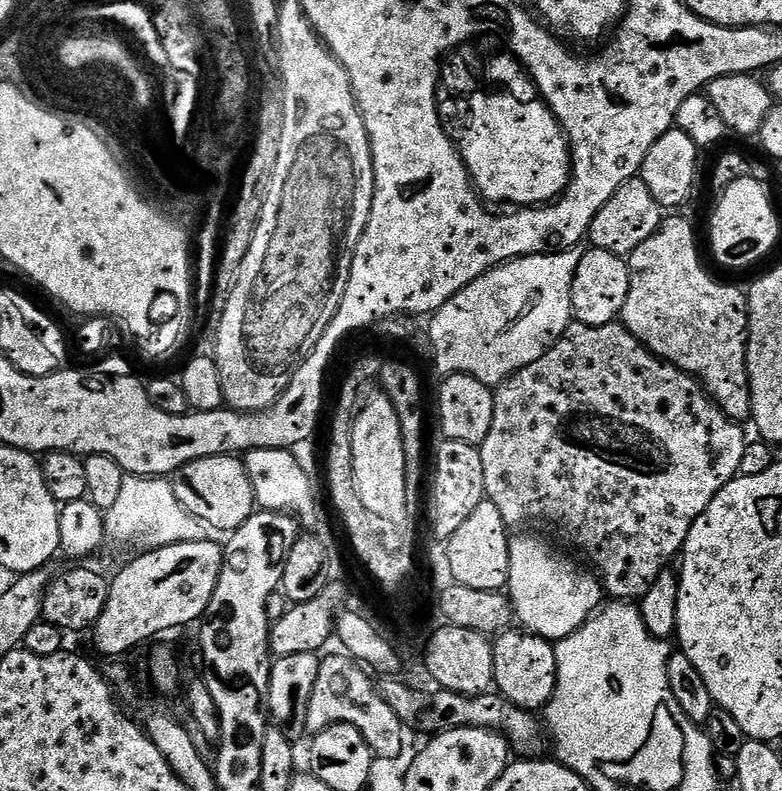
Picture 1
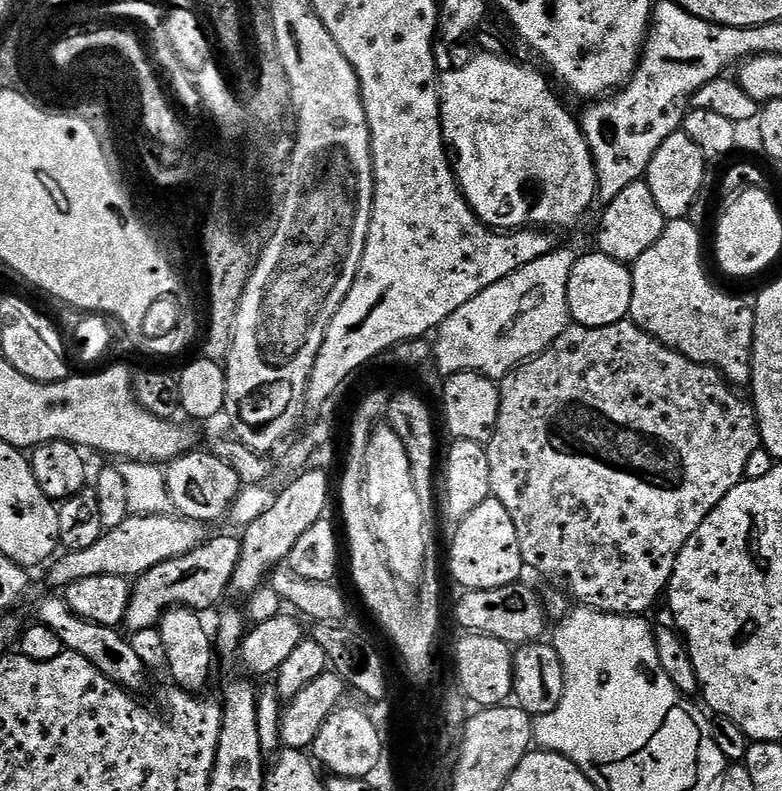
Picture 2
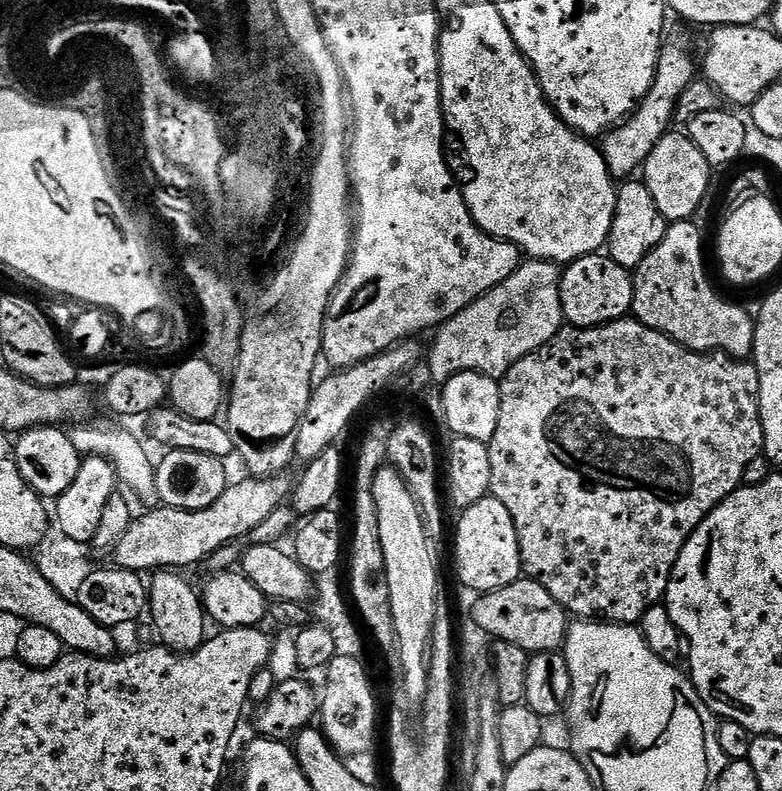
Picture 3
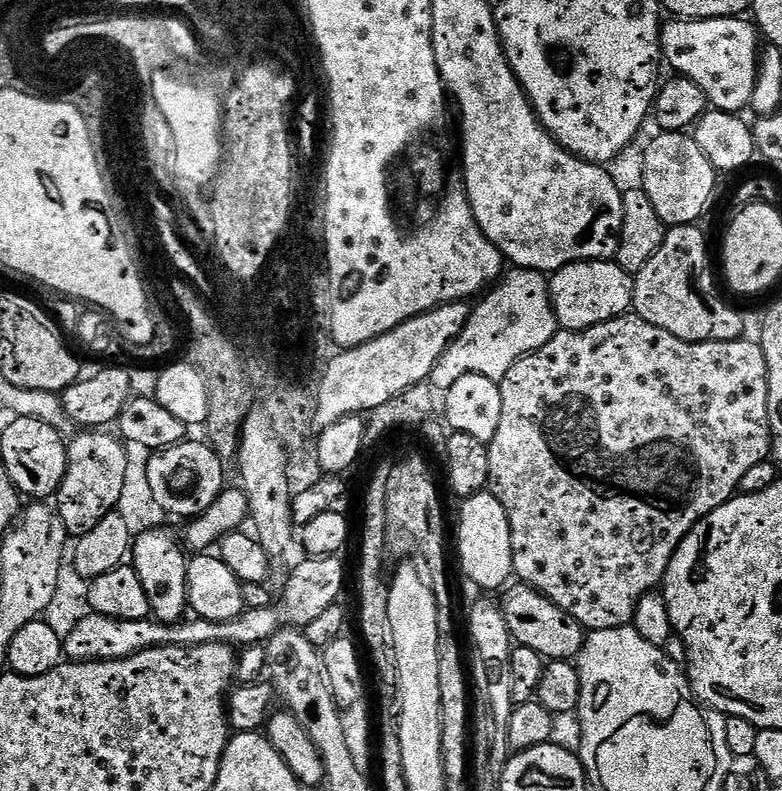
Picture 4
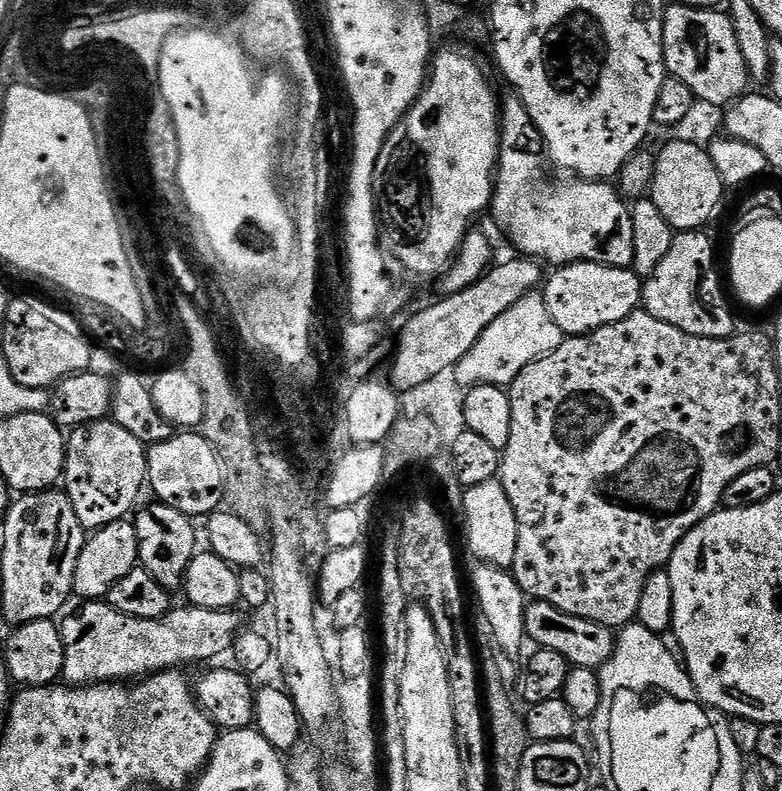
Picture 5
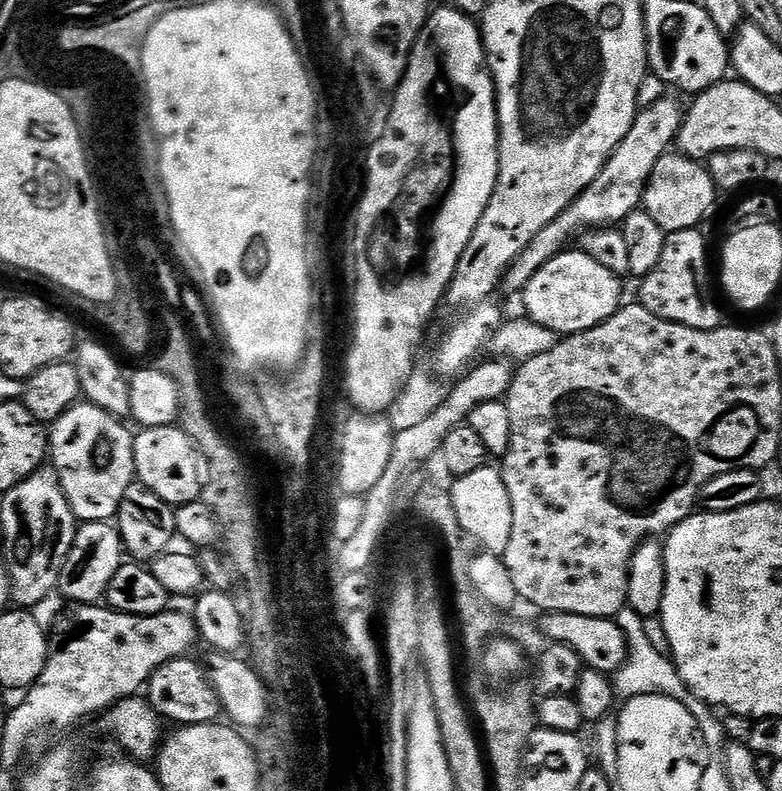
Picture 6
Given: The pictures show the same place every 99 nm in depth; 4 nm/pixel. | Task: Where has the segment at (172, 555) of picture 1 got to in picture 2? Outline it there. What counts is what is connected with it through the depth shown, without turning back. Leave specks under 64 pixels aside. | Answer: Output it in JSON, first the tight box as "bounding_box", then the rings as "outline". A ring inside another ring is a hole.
{"bounding_box":[124,535,240,632],"outline":[[[234,535],[216,536],[205,539],[194,550],[156,566],[135,577],[132,584],[132,597],[124,615],[127,631],[144,632],[147,628],[155,629],[161,616],[170,608],[186,607],[193,610],[212,608],[229,591],[232,575],[238,566],[240,541]]]}

